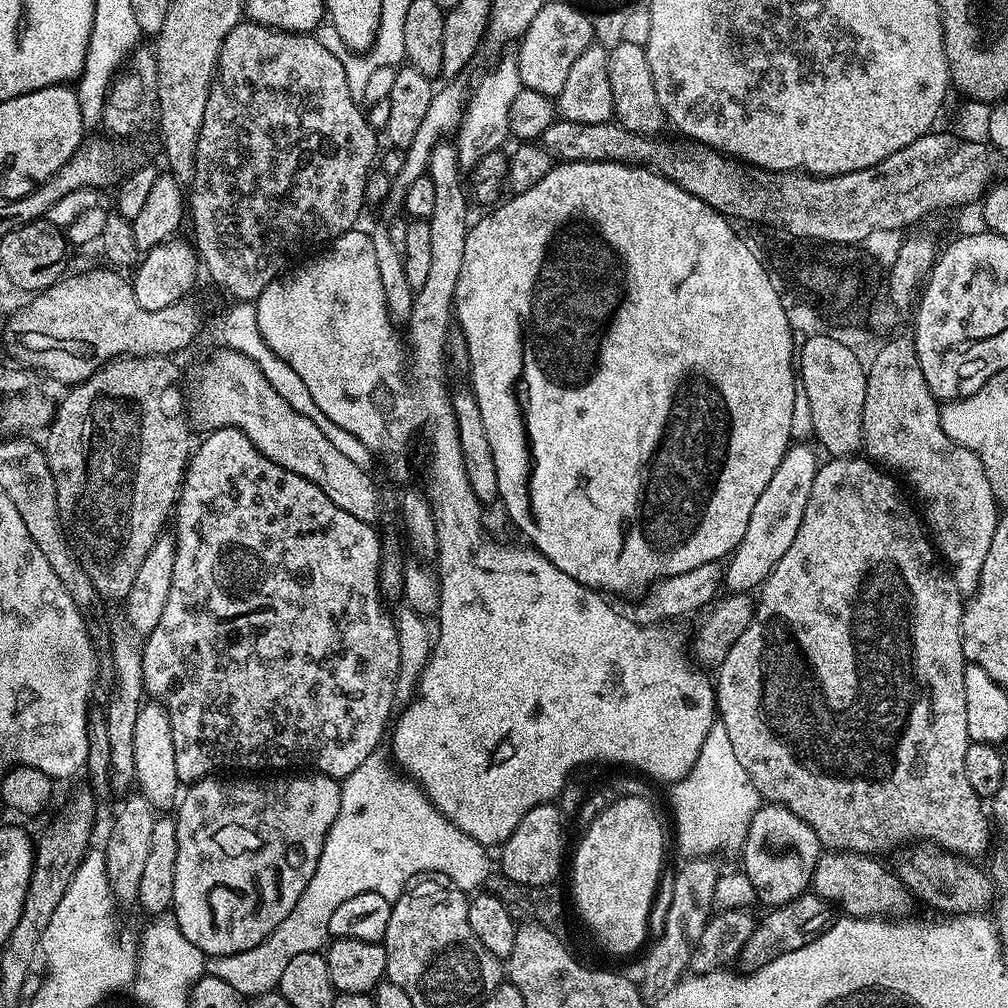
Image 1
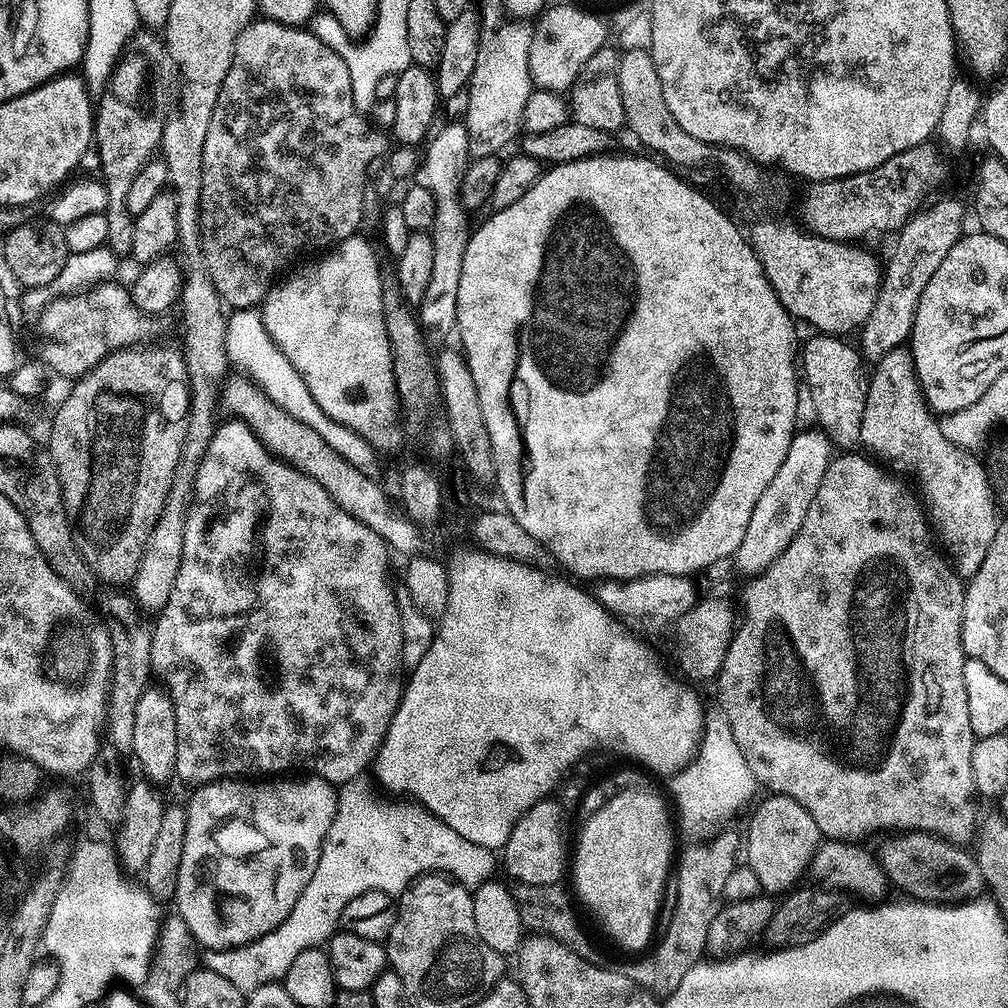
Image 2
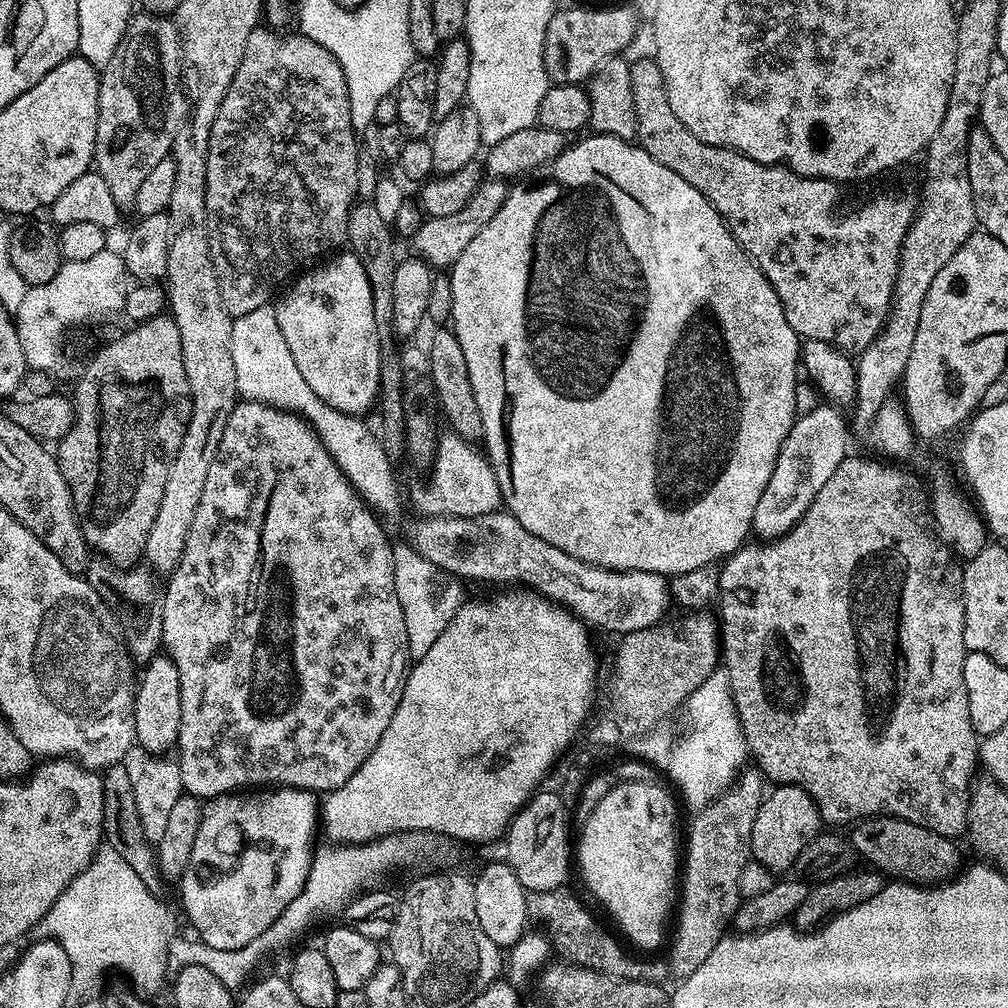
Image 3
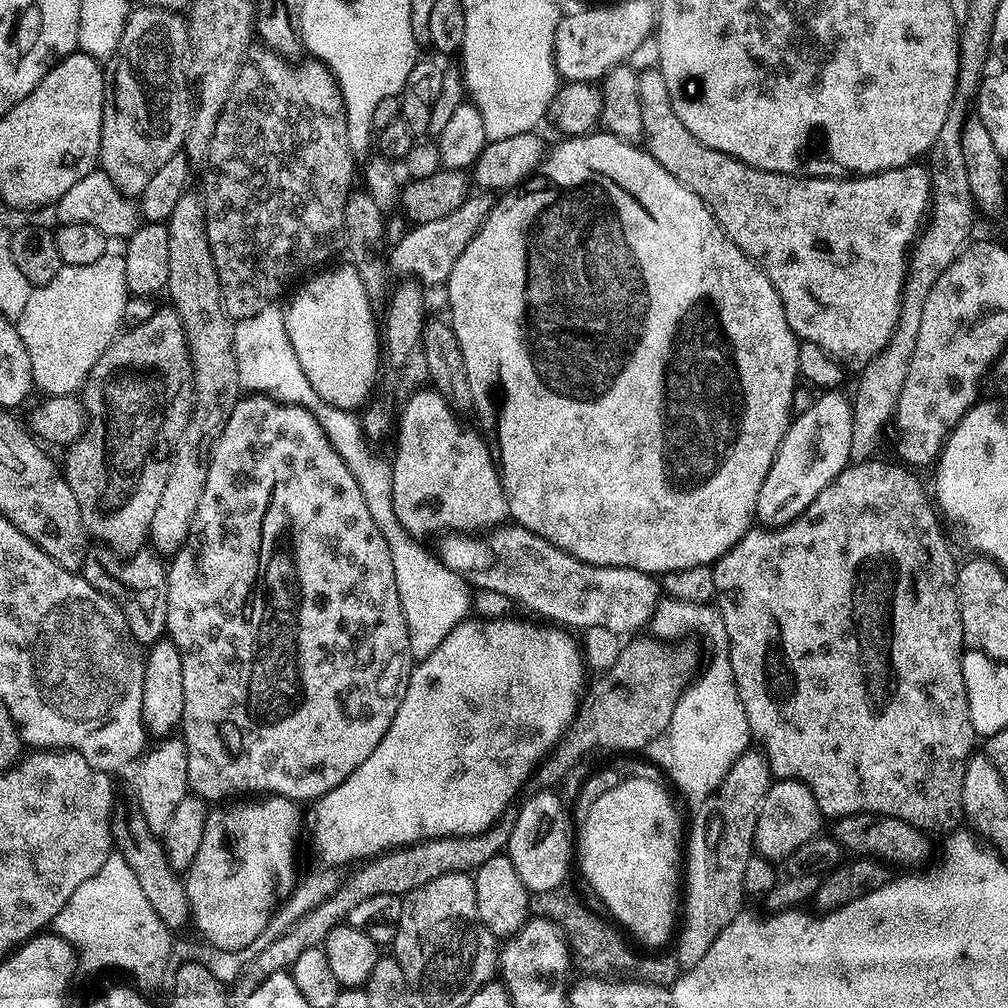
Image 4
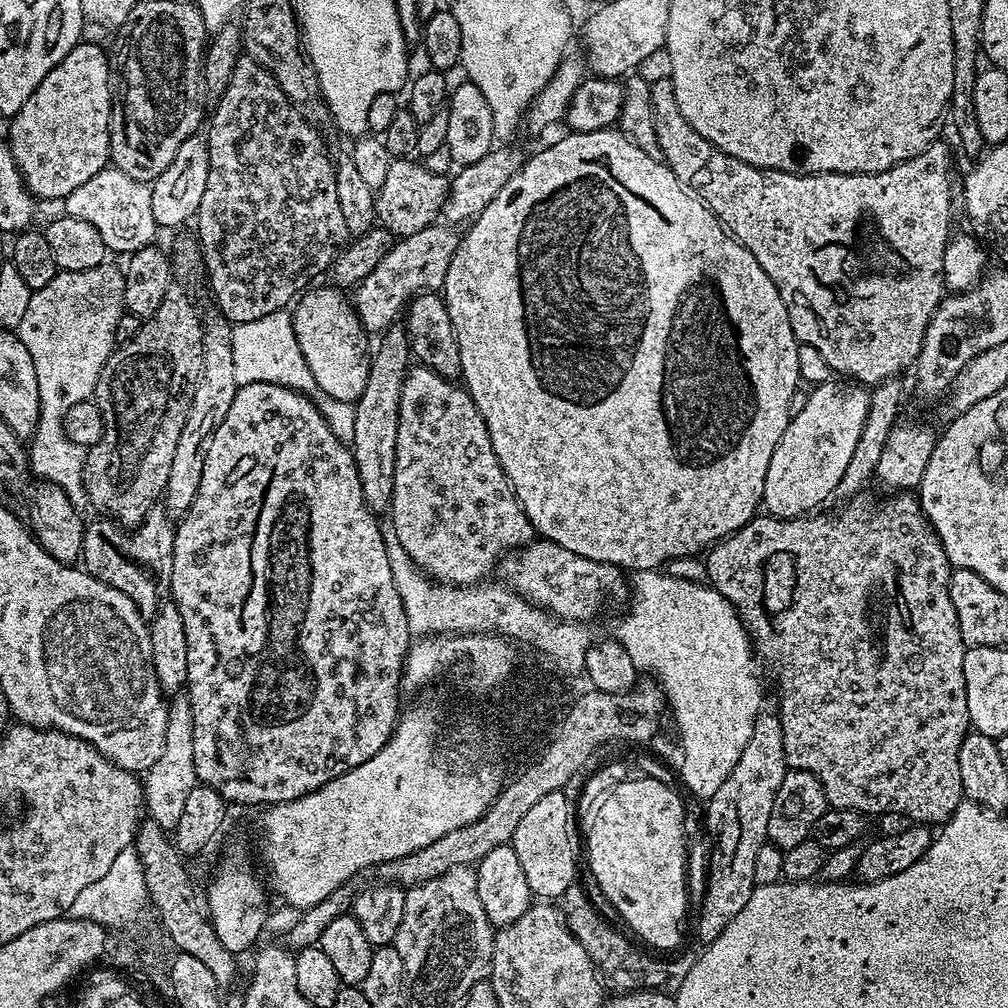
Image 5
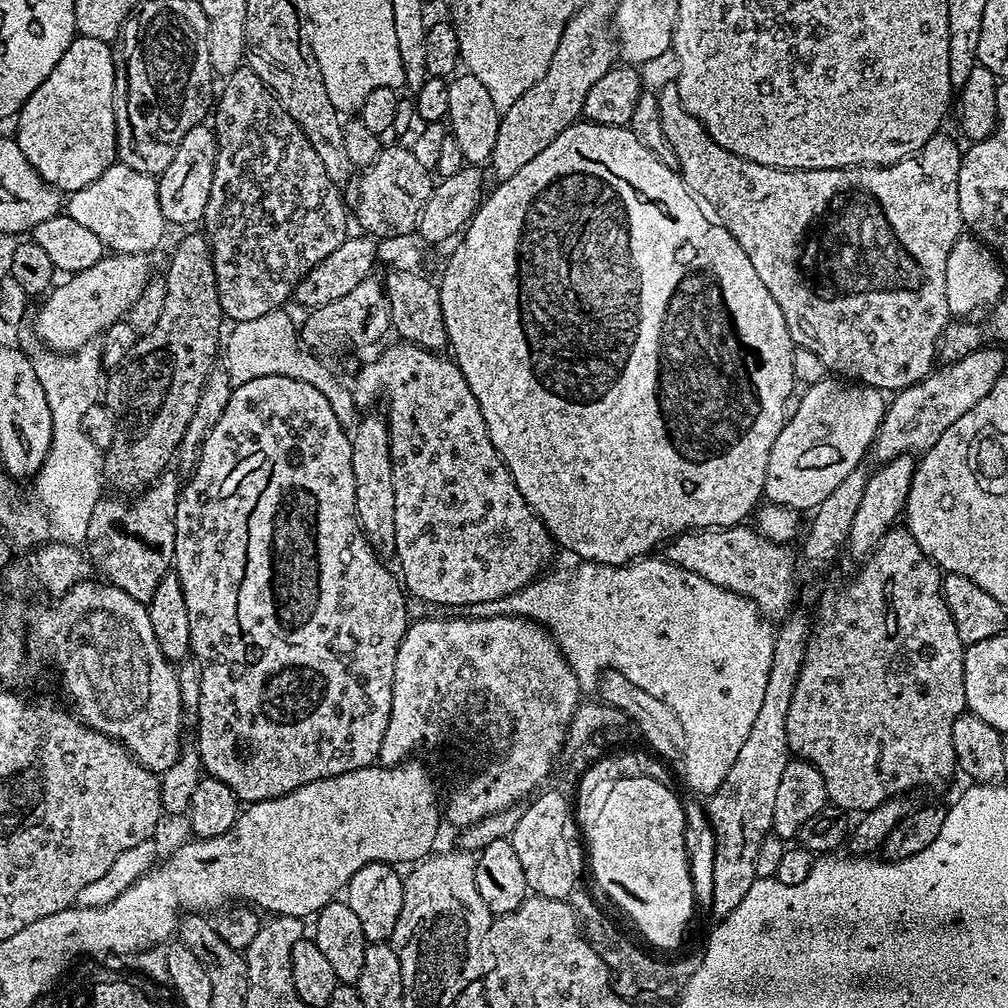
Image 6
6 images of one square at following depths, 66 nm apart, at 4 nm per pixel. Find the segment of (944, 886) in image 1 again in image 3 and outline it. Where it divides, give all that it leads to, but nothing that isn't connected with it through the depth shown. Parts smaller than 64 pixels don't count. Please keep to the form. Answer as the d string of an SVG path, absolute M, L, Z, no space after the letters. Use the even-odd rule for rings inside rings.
M892 816L865 817L857 821L848 833L853 851L866 858L877 871L893 879L919 884L937 884L947 881L961 867L957 844L936 831Z

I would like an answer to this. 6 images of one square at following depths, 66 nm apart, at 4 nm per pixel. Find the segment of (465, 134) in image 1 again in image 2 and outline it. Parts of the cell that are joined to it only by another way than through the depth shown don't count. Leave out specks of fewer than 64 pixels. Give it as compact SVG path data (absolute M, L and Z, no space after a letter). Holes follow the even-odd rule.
M500 24L493 32L485 31L481 35L478 62L474 66L474 74L466 89L468 109L462 113L462 119L470 134L470 150L473 157L496 156L512 139L515 141L521 135L526 100L530 98L530 94L534 91L530 62L528 61L531 41L532 28L524 24Z

